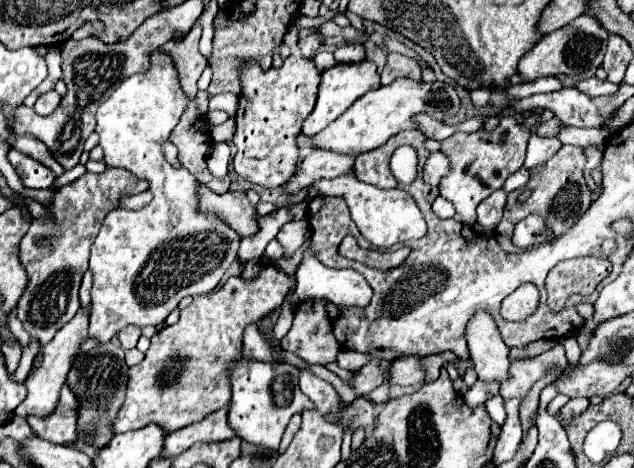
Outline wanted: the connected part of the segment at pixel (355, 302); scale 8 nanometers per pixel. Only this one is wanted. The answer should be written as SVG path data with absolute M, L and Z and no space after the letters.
M307 246L303 250L303 258L301 258L301 264L297 268L297 288L295 288L295 294L291 298L291 304L297 306L299 302L307 300L307 298L327 298L329 302L333 302L335 306L339 308L367 308L369 300L371 300L371 286L367 283L365 278L353 269L333 269L323 266L315 252L311 252L311 248Z

